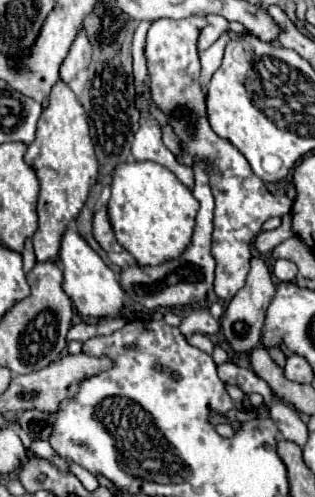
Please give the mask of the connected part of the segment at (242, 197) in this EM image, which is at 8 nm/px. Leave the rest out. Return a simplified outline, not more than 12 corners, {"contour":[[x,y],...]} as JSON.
{"contour":[[205,17],[159,19],[145,57],[181,165],[207,163],[219,299],[245,285],[251,241],[291,211],[213,133],[199,83]]}

